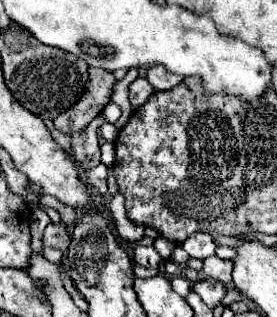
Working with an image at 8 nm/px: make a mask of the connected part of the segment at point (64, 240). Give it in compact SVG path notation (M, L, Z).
M50 223L46 227L46 231L44 231L42 241L44 241L44 247L54 247L54 249L66 251L68 243L70 243L70 235L68 235L68 231L66 231L66 227L62 223L58 223L58 225Z

